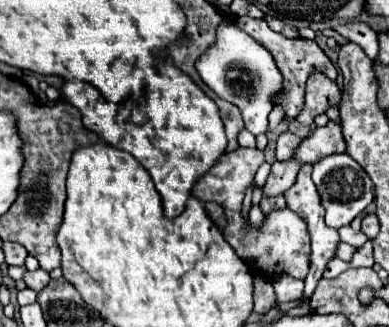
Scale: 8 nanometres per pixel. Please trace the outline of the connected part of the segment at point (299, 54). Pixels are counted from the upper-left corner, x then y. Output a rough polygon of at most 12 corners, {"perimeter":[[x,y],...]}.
{"perimeter":[[237,18],[273,54],[283,74],[275,96],[289,118],[305,102],[313,72],[331,80],[337,68],[305,38],[289,40],[265,20]]}

